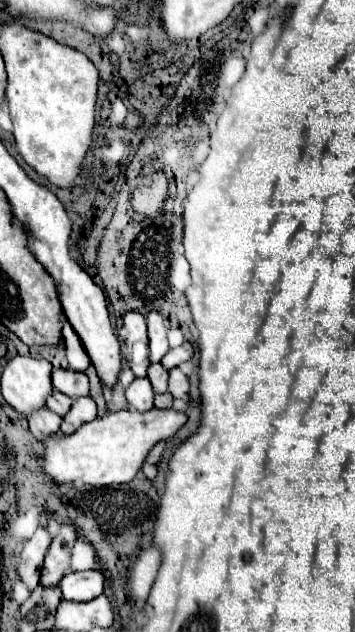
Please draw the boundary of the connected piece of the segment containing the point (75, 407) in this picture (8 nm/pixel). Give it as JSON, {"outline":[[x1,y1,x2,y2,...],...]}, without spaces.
{"outline":[[82,396,78,400,74,400,70,412,64,416,64,422,62,422,62,432,64,434,72,434,74,430,78,430,82,424,86,424,88,420,94,420,96,418,96,404,90,396]]}

